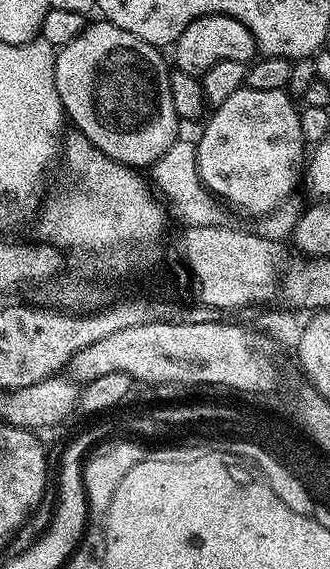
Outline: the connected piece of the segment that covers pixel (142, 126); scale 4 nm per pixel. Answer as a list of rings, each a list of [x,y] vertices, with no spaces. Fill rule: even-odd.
[[[104,20],[90,21],[83,32],[79,32],[79,36],[75,36],[75,40],[71,40],[71,44],[60,47],[56,51],[57,59],[55,60],[55,88],[59,92],[59,100],[65,109],[65,117],[70,123],[75,125],[76,133],[87,136],[87,140],[91,140],[91,144],[95,148],[99,148],[99,152],[103,152],[111,160],[121,162],[124,166],[132,166],[134,168],[149,168],[155,160],[159,160],[159,156],[163,156],[163,152],[167,152],[167,148],[171,148],[173,142],[178,141],[177,125],[179,119],[175,112],[175,104],[171,104],[171,88],[169,87],[170,67],[165,67],[165,62],[161,59],[162,51],[156,46],[147,44],[147,40],[139,40],[139,36],[131,36],[131,32],[123,32],[123,28],[119,28],[115,24]]]

